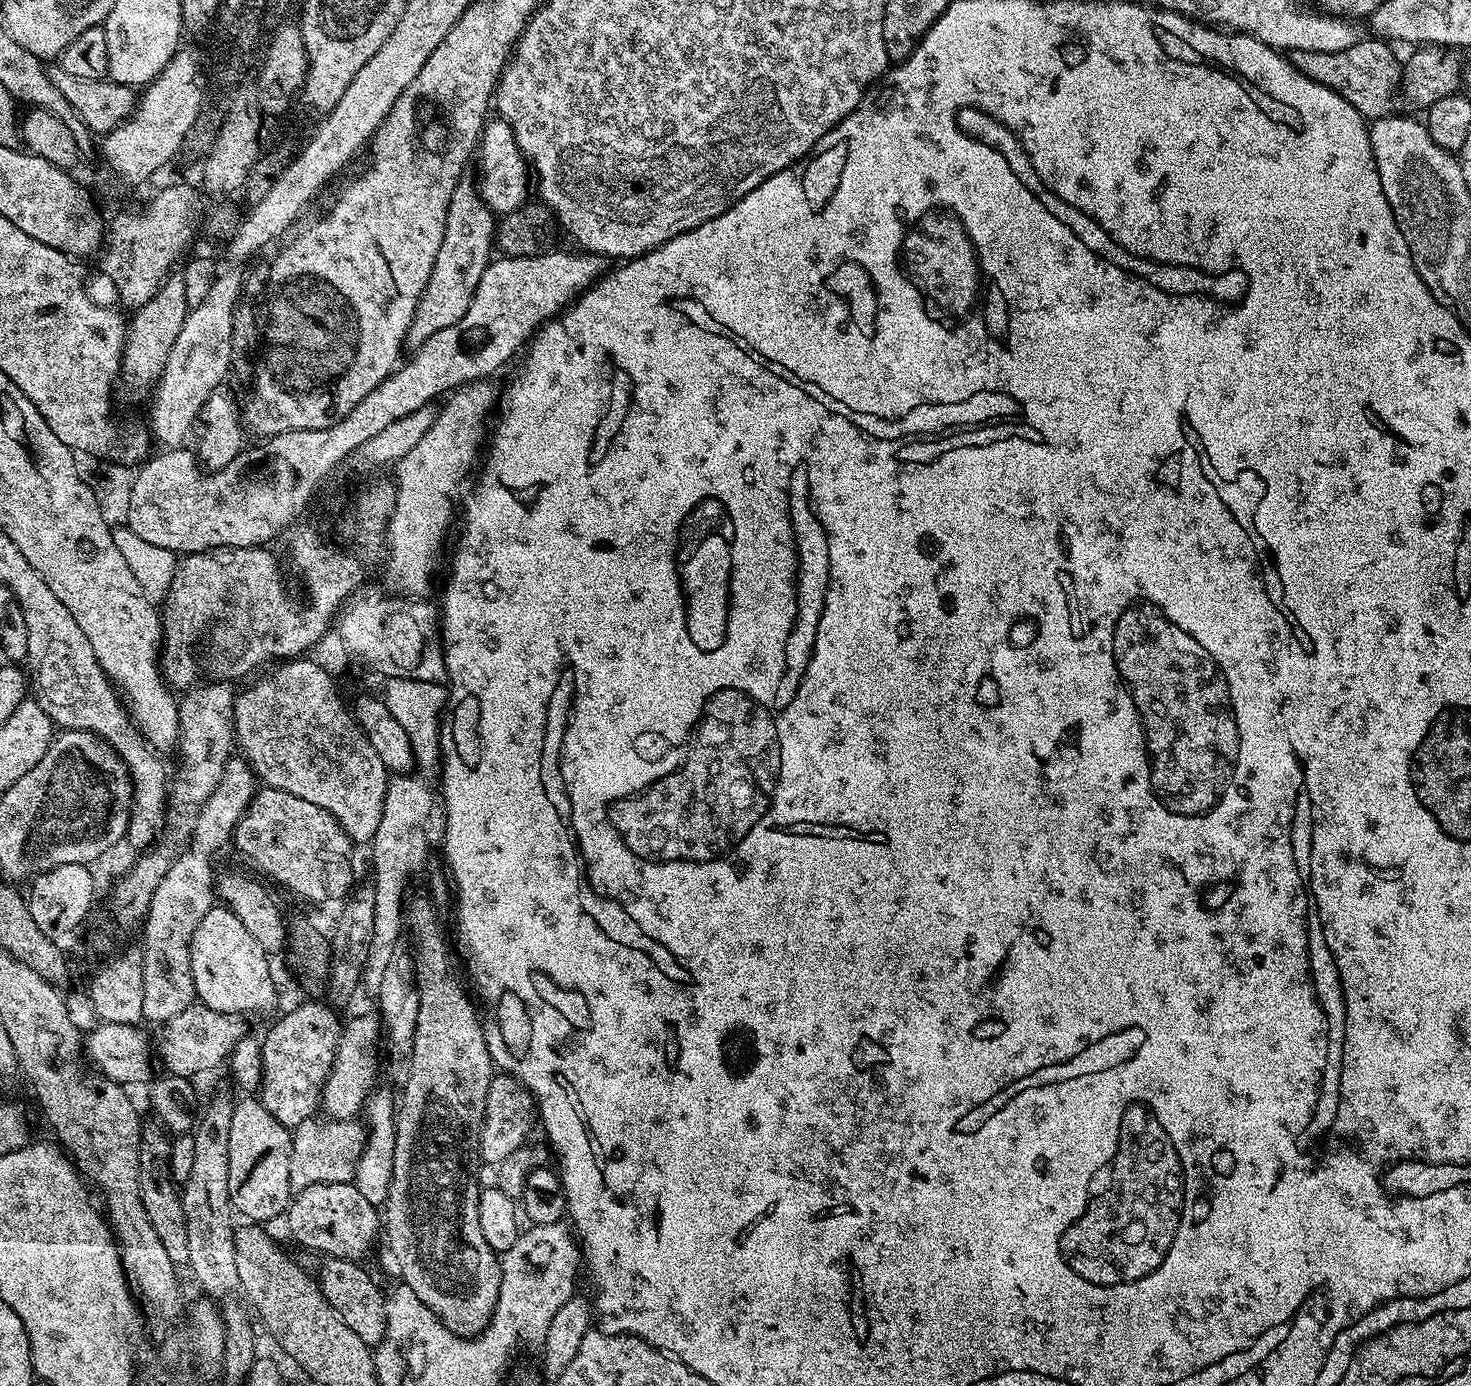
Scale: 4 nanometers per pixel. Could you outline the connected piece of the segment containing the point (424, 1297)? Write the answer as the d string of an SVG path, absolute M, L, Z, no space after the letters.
M486 1240L460 1248L456 1256L444 1256L440 1264L424 1264L420 1256L412 1256L412 1268L403 1281L456 1336L473 1337L492 1320L500 1289L500 1260Z

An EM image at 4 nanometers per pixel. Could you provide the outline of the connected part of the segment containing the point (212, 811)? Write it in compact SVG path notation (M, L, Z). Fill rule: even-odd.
M230 758L224 764L214 794L202 806L186 847L172 861L170 870L154 889L148 906L149 915L142 921L142 1010L145 1021L168 1021L196 1000L196 987L190 970L188 943L192 940L194 915L209 912L217 899L213 887L212 848L220 848L233 839L233 830L258 791L258 777L244 758Z

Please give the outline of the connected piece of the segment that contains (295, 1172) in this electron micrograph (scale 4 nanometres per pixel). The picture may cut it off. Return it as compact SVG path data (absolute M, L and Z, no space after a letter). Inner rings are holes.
M356 1118L320 1120L304 1120L291 1129L290 1182L293 1189L299 1190L310 1184L347 1184L355 1177L356 1163L364 1149L365 1125L361 1121L359 1124Z

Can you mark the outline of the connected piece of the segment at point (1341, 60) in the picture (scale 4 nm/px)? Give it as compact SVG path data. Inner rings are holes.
M1380 38L1371 39L1361 39L1354 46L1333 52L1300 50L1291 53L1290 59L1299 72L1306 74L1306 78L1322 82L1330 90L1342 94L1342 98L1346 98L1346 102L1350 102L1350 106L1369 121L1381 120L1383 116L1391 116L1397 111L1402 60L1392 53L1391 43Z

